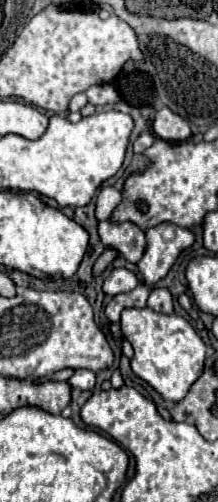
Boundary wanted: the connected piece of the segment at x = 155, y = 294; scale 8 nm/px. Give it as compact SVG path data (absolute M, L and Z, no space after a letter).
M153 288L149 302L149 308L153 308L155 312L163 312L163 314L171 314L173 312L173 300L171 300L171 292L165 288Z

